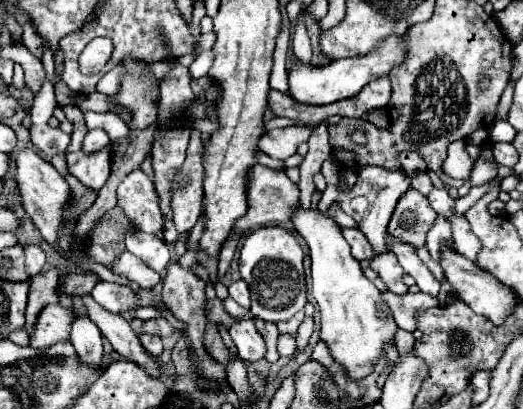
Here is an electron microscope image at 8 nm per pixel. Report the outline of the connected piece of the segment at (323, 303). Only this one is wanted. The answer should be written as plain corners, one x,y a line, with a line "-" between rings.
297,208
293,212
293,224
295,224
295,230
305,238
305,242
309,244
309,250
311,250
313,296
319,304
319,314
321,314
321,334
319,334
319,338
327,344
333,360
343,366
347,376
351,380
361,380
361,378
365,378
373,372
373,368
377,366
379,356
385,354
385,346
393,344
393,338
395,338
395,332
397,332
399,326
395,324
389,306
381,298
381,292
375,288
373,282
369,282
365,278
359,262
351,256
351,248
349,248
347,240
343,238
341,228
331,218
323,216
321,210
317,210
317,208
311,208
311,210

